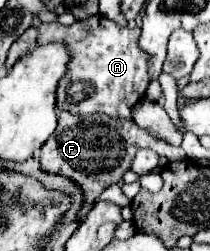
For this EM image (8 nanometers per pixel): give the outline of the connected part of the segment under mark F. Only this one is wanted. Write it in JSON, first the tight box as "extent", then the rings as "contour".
{"extent":[40,112,186,218],"contour":[[[60,112],[56,132],[44,142],[40,150],[40,162],[48,172],[66,174],[74,182],[78,182],[86,194],[86,206],[80,214],[80,218],[86,216],[86,212],[92,208],[94,198],[102,194],[112,184],[118,184],[124,176],[124,172],[130,168],[136,152],[140,148],[150,146],[150,150],[158,152],[160,156],[166,156],[172,160],[184,160],[186,154],[182,148],[170,146],[164,140],[152,138],[146,130],[138,128],[132,120],[124,118],[110,118],[110,116],[74,116],[70,112]]]}

